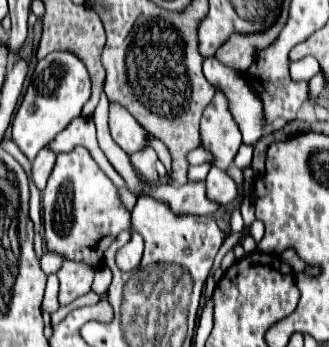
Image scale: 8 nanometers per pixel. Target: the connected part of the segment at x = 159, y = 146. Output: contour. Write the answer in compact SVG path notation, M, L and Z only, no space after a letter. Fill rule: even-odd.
M148 133L146 141L148 141L148 145L158 153L158 159L160 159L160 161L164 163L164 167L168 169L168 175L172 175L172 155L170 155L168 147L166 147L158 137L154 137L152 133Z

